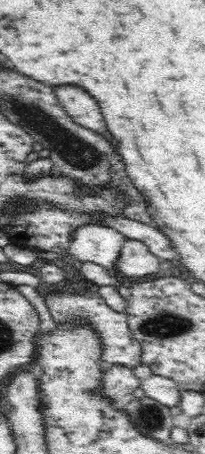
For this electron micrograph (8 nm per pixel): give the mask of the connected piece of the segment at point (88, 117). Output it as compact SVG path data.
M59 86L54 93L71 121L99 135L105 134L105 122L101 118L99 106L93 102L93 98L89 98L89 94L85 94L85 90L75 86Z

